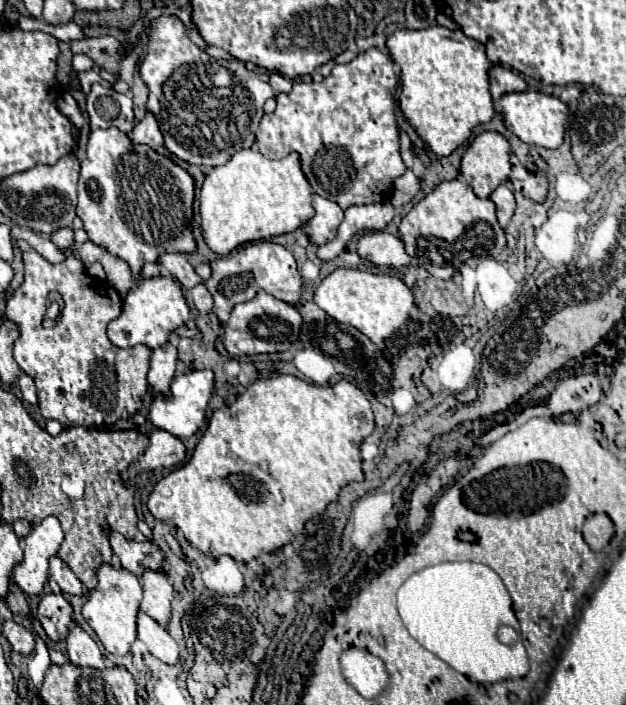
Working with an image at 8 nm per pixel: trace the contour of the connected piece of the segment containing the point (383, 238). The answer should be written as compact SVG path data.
M365 232L361 234L357 242L357 254L361 258L367 258L375 262L377 266L393 266L401 268L411 264L411 258L407 256L403 242L389 234L389 232Z

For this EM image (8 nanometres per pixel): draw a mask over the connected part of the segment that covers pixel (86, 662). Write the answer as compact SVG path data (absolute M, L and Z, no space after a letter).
M77 624L69 630L67 638L67 656L77 666L91 666L91 668L105 668L105 656L101 654L97 642Z

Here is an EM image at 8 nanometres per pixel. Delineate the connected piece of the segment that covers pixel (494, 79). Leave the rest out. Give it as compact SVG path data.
M493 66L489 70L489 86L496 112L501 111L500 98L505 92L521 92L527 88L525 80L519 74L503 66Z

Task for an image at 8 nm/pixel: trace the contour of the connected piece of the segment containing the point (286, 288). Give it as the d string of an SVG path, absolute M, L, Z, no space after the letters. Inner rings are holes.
M269 240L245 244L239 248L241 248L241 252L235 250L229 256L213 260L211 262L213 274L205 282L205 286L209 288L209 292L215 300L213 312L217 314L217 318L221 322L227 322L235 304L251 300L257 290L265 290L267 294L271 294L277 300L283 300L287 304L297 304L299 294L301 294L301 274L297 270L297 264L295 264L295 258L291 256L291 252L287 252L281 244L275 244Z

